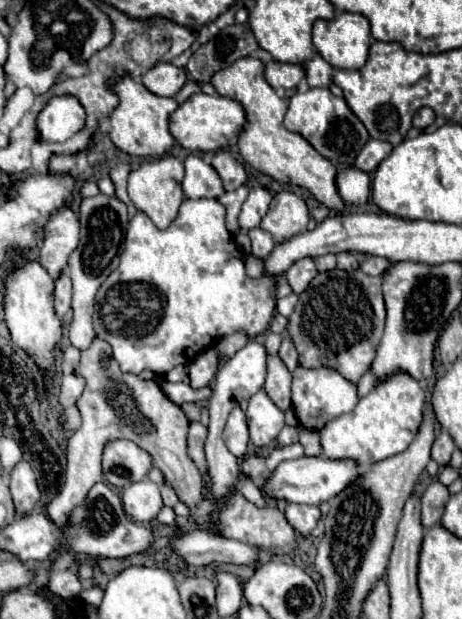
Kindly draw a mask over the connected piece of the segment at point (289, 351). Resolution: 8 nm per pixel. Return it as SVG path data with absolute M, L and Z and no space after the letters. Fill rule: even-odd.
M287 331L283 333L283 341L281 341L281 349L279 349L279 357L283 359L283 363L287 365L287 369L289 371L295 371L295 367L299 365L299 361L297 361L297 349L295 349L295 345L293 345L293 339L289 339L289 335L287 335Z

